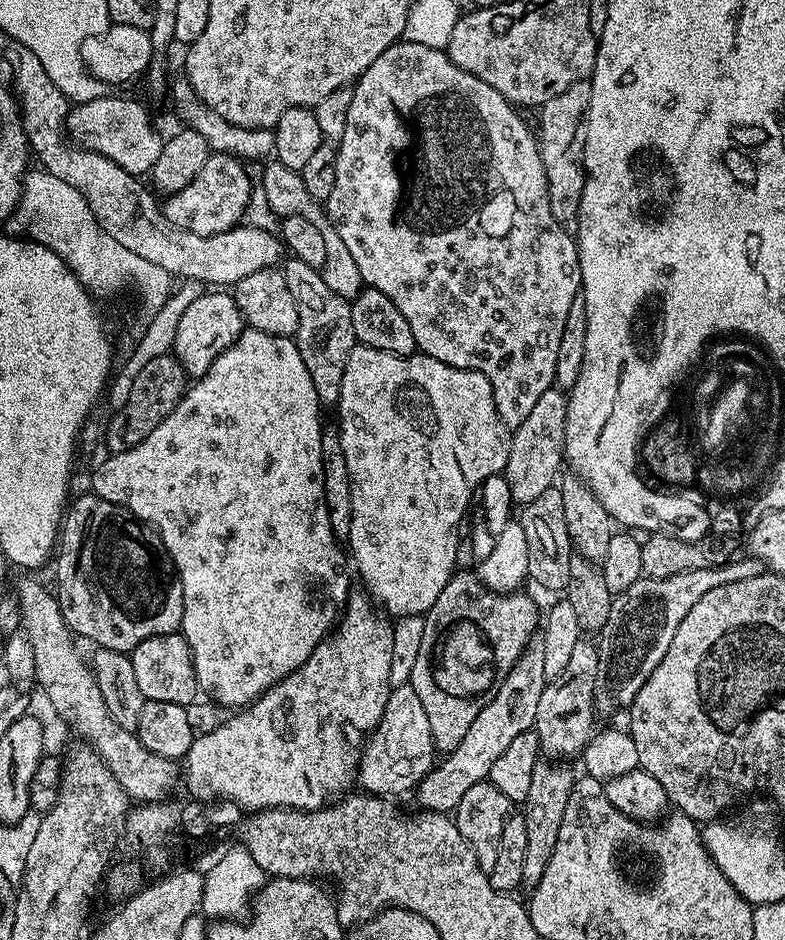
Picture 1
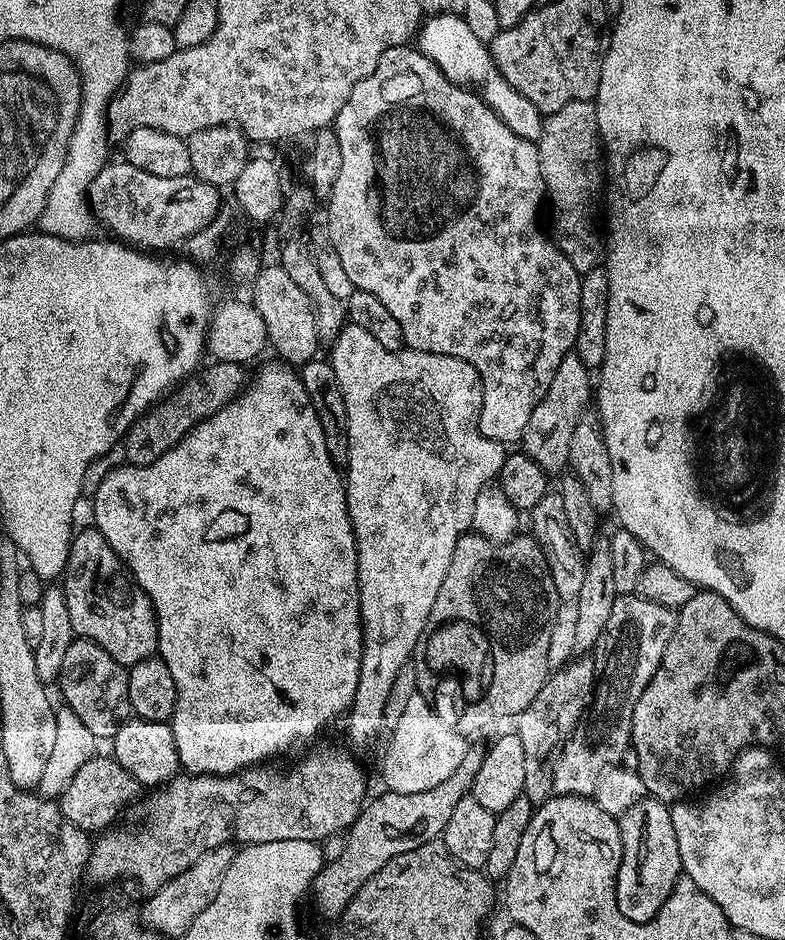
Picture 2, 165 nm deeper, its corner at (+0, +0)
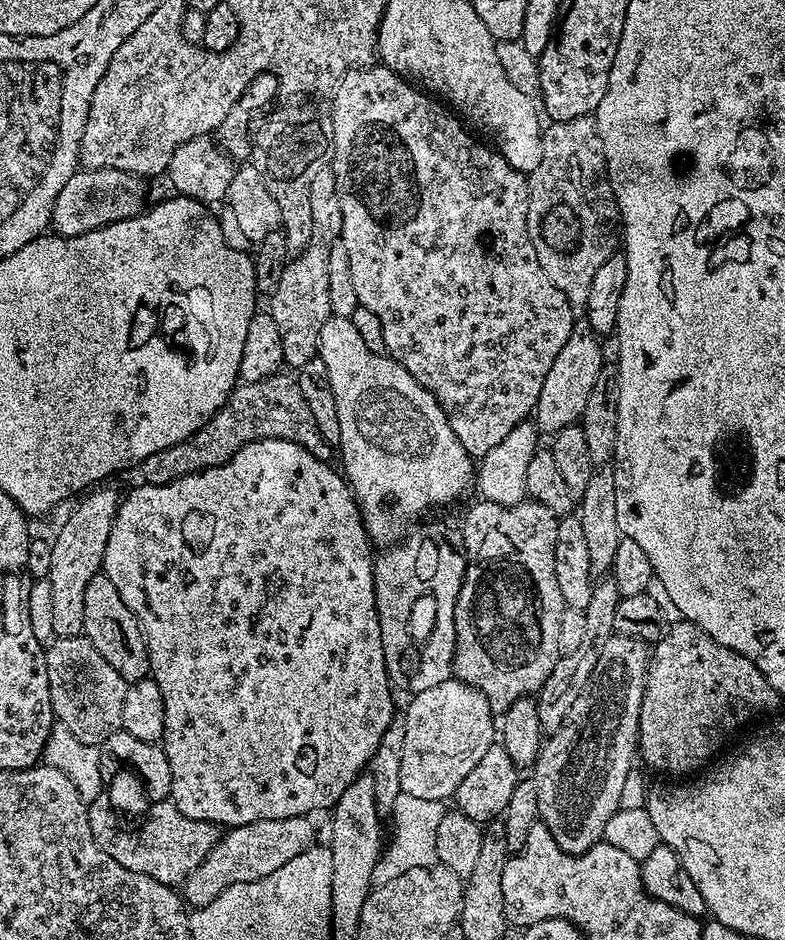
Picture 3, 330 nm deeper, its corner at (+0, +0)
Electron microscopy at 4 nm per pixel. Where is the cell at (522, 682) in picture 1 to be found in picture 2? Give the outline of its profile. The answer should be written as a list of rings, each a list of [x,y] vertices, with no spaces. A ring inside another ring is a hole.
[[[469,750],[462,758],[462,766],[458,766],[458,770],[454,770],[454,774],[434,790],[426,790],[422,794],[398,794],[384,790],[377,800],[369,799],[358,819],[347,829],[344,853],[337,860],[329,859],[324,871],[316,878],[314,897],[317,910],[324,916],[343,917],[348,904],[371,876],[383,872],[386,865],[402,854],[439,841],[446,822],[450,822],[454,806],[458,806],[460,799],[471,789],[481,759],[479,751]]]

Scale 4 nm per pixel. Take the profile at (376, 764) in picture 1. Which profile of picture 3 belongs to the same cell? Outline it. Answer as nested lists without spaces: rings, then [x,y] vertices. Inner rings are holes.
[[[455,678],[438,682],[438,686],[415,693],[409,700],[412,701],[408,704],[408,710],[403,713],[406,742],[400,790],[414,794],[414,798],[447,801],[455,797],[462,778],[478,766],[482,754],[486,754],[497,739],[497,717],[486,694]]]

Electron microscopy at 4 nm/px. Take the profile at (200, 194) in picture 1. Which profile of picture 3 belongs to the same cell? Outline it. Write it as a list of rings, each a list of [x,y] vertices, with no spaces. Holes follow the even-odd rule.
[[[84,168],[76,171],[62,186],[52,211],[51,231],[58,236],[77,236],[116,220],[125,220],[145,211],[145,181],[133,172],[123,172],[113,168]]]

